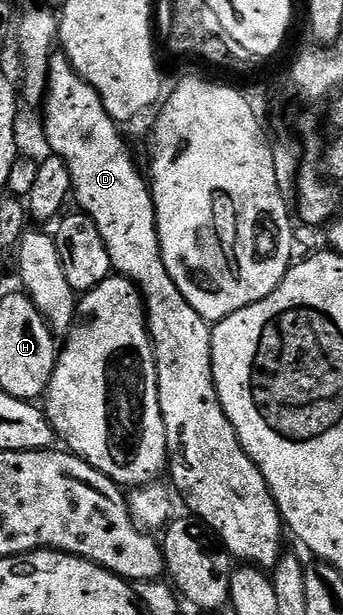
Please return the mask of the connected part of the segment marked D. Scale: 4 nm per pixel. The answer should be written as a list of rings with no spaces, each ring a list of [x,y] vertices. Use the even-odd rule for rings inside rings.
[[[63,53],[53,54],[50,60],[48,90],[42,110],[44,135],[52,146],[51,154],[66,161],[70,169],[72,195],[75,202],[76,199],[80,202],[79,210],[92,218],[94,225],[98,225],[98,233],[102,233],[102,241],[106,241],[106,249],[110,253],[113,272],[135,283],[144,297],[148,334],[152,336],[152,348],[156,351],[158,401],[168,438],[168,458],[173,483],[171,486],[178,495],[180,490],[185,505],[193,511],[189,512],[213,536],[216,534],[224,542],[223,550],[229,556],[237,555],[245,564],[261,569],[274,568],[285,550],[283,547],[286,524],[280,518],[280,510],[264,474],[244,451],[234,425],[222,409],[212,372],[212,327],[207,319],[192,308],[190,301],[182,297],[178,285],[174,285],[174,277],[170,277],[162,261],[152,189],[149,180],[140,176],[140,171],[132,160],[132,151],[120,132],[123,131],[121,124],[110,117],[100,94],[72,68],[72,62]]]

